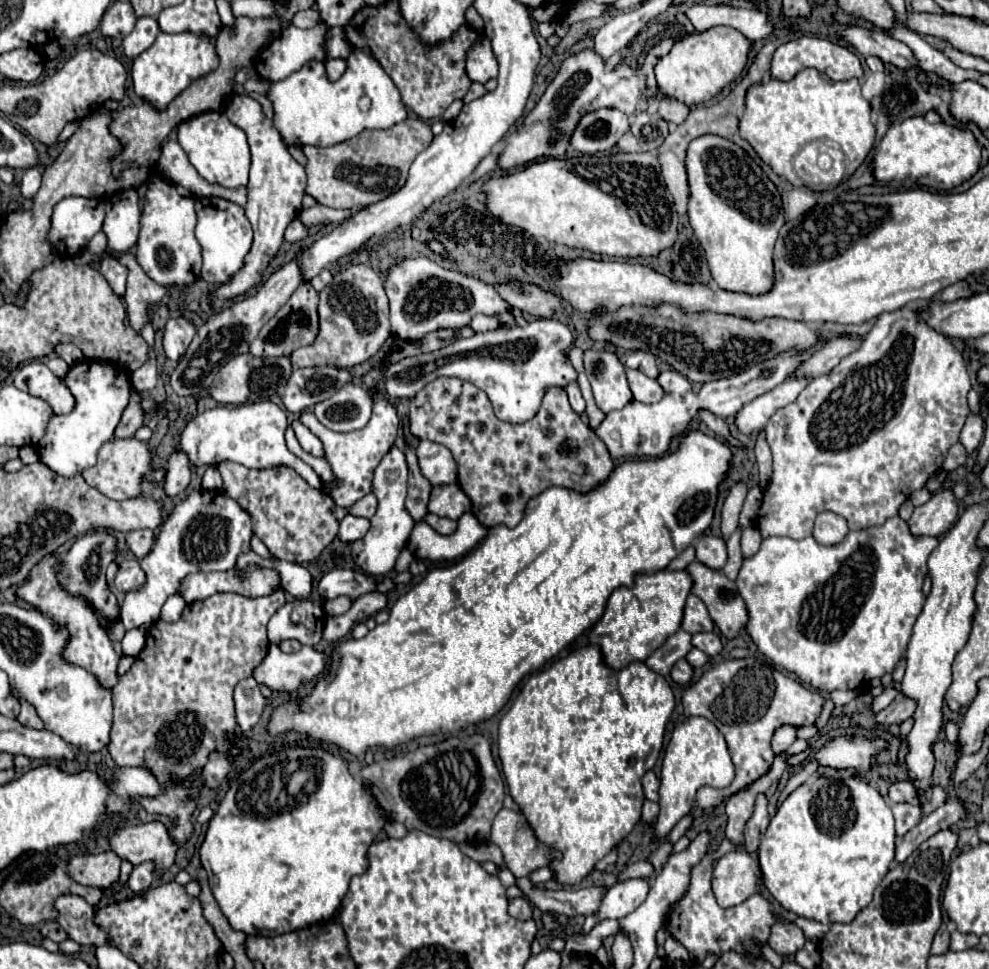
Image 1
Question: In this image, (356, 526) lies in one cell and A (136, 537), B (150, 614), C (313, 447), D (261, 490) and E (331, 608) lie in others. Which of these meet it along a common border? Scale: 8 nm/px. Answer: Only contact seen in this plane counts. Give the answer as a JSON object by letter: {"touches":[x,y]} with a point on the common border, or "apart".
{"A":"apart","B":"apart","C":"apart","D":{"touches":[355,515]},"E":"apart"}

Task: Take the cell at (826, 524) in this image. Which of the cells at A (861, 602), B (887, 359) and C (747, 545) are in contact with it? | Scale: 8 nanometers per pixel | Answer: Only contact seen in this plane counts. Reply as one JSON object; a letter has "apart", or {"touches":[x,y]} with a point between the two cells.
{"A":{"touches":[831,544]},"B":{"touches":[832,512]},"C":"apart"}

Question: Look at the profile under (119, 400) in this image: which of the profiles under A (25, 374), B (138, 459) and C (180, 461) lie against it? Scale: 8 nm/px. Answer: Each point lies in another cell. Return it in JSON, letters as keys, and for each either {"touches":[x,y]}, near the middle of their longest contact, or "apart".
{"A":{"touches":[72,394]},"B":{"touches":[97,456]},"C":"apart"}

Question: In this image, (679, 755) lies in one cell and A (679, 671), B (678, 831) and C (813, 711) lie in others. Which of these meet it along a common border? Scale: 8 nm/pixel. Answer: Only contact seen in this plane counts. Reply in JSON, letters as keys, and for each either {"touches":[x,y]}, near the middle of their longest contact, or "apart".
{"A":"apart","B":{"touches":[677,822]},"C":{"touches":[726,748]}}

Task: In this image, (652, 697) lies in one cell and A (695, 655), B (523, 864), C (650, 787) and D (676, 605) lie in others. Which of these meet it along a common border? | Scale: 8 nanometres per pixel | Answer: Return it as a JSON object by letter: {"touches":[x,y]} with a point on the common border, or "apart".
{"A":"apart","B":{"touches":[539,840]},"C":{"touches":[641,782]},"D":{"touches":[609,666]}}

